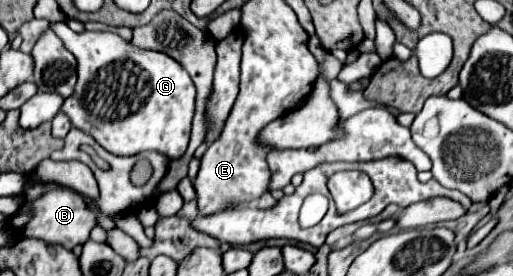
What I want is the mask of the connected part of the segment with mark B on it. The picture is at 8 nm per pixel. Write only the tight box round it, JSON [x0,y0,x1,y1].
[22,188,96,248]

